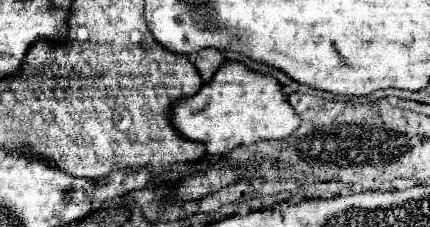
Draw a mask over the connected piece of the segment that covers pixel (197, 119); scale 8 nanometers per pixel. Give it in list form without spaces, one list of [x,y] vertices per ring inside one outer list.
[[[224,62],[212,82],[204,84],[192,98],[178,102],[172,112],[176,130],[180,130],[184,138],[204,142],[208,156],[224,156],[240,144],[282,140],[300,124],[280,82],[270,74],[246,68],[242,62]]]

